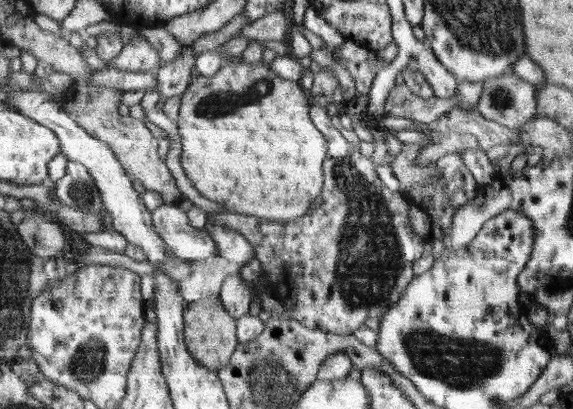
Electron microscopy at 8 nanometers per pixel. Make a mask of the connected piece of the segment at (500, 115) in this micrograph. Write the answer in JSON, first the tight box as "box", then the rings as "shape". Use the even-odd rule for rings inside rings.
{"box":[477,72,538,129],"shape":[[[514,72],[483,81],[484,93],[477,109],[492,121],[512,129],[522,128],[536,120],[538,88]]]}

